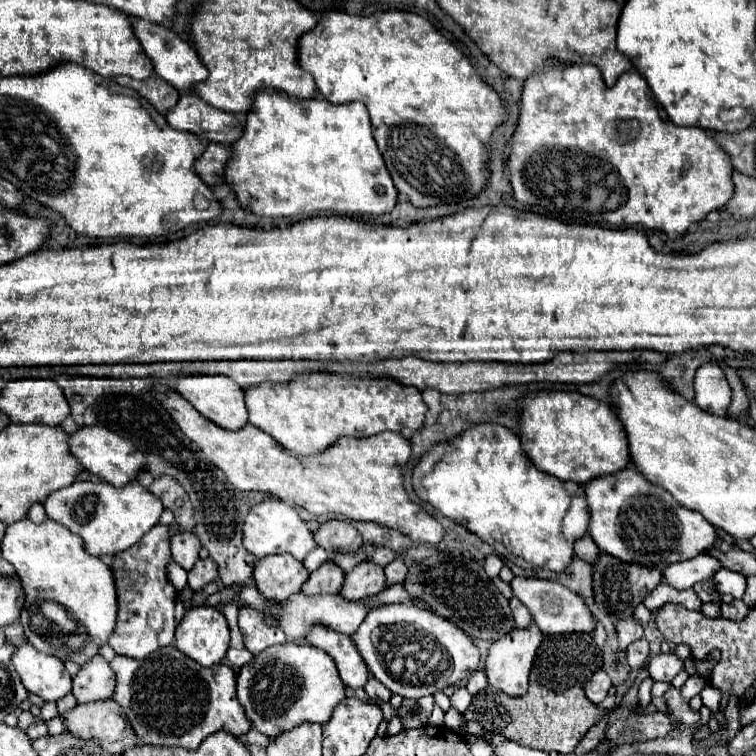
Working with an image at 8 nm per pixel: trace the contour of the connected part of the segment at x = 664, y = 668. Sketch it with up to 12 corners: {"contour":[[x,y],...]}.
{"contour":[[674,653],[650,659],[654,681],[670,683],[684,663]]}

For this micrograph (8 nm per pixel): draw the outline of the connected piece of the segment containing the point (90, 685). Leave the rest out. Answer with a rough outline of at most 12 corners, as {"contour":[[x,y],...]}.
{"contour":[[102,655],[72,677],[78,703],[110,699],[116,675]]}

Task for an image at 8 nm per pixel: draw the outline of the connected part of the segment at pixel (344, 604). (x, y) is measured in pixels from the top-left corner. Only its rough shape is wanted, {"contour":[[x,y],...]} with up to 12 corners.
{"contour":[[304,593],[270,611],[300,639],[314,621],[352,635],[368,613],[340,595],[306,597]]}

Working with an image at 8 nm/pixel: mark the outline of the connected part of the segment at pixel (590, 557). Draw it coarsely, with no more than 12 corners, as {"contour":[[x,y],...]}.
{"contour":[[588,535],[574,543],[574,555],[594,563],[600,549]]}

